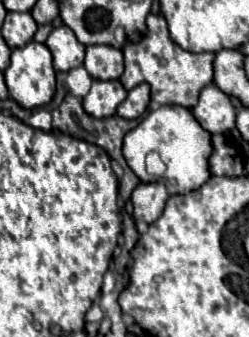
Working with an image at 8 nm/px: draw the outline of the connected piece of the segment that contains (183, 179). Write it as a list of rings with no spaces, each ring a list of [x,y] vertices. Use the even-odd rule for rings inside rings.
[[[160,105],[158,109],[150,111],[144,121],[126,135],[122,151],[126,155],[126,161],[130,163],[130,169],[138,175],[140,181],[146,181],[146,155],[152,151],[160,153],[162,161],[168,167],[160,181],[166,185],[170,195],[198,189],[210,177],[206,163],[206,159],[210,157],[210,133],[200,127],[190,109],[180,105]]]

